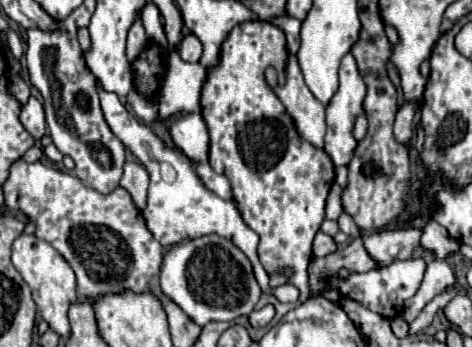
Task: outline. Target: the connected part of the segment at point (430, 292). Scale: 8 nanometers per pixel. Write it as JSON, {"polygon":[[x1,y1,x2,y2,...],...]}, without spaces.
{"polygon":[[440,258,432,260,432,262,426,266,426,274,424,274,422,286,418,288,418,292,416,292,412,298,408,298,408,300,404,302,404,312,402,312,404,320,406,320,406,322,412,322,412,320,418,316,418,312,420,312,436,294,440,294,444,288,452,286,454,282,456,282,454,272,452,272,452,268,450,268,450,264,448,264,446,260,440,260]]}

